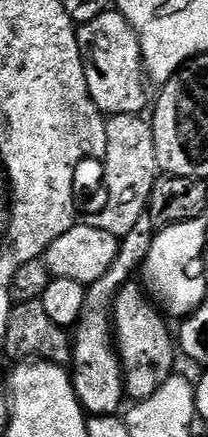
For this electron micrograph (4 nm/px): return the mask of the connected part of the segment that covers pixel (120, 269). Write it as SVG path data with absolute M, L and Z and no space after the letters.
M119 255L103 276L93 281L85 290L83 309L71 339L71 366L73 365L71 375L64 366L60 366L57 370L57 373L61 373L61 377L66 377L65 385L73 383L69 387L69 393L76 391L77 396L73 401L78 398L81 401L77 413L85 409L92 416L114 414L117 411L119 399L124 398L124 368L114 347L112 306L119 289L130 282L132 273L134 275L142 265L142 256L125 257L125 255Z

